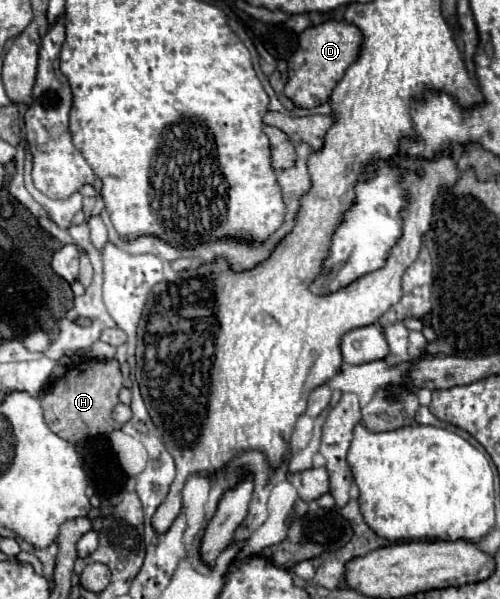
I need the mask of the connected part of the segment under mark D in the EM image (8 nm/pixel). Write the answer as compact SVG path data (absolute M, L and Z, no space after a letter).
M324 21L320 25L308 27L300 33L300 43L296 53L288 59L288 83L284 95L290 97L298 107L312 109L330 99L332 89L344 77L344 71L358 59L362 47L362 33L352 23Z

